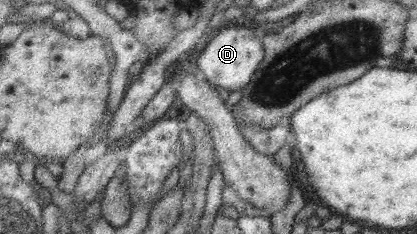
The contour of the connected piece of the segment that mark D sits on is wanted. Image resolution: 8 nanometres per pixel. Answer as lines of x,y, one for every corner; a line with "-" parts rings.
239,21
223,24
217,32
195,60
195,70
212,87
220,87
228,93
240,91
251,81
252,74
263,60
263,47
255,38
254,30

